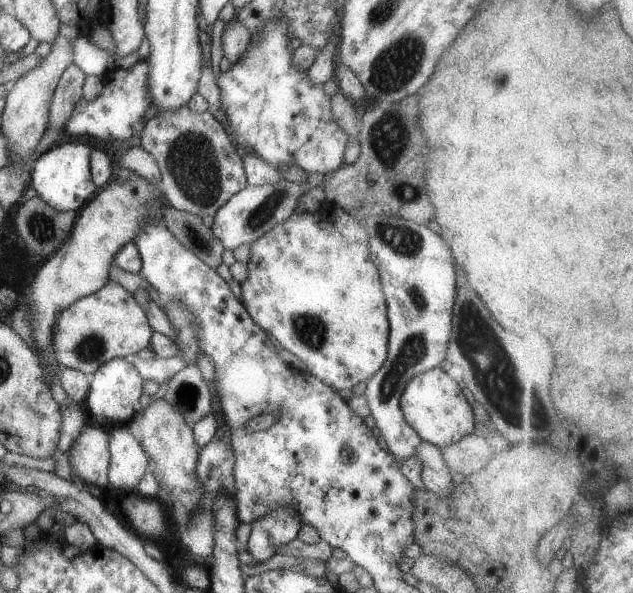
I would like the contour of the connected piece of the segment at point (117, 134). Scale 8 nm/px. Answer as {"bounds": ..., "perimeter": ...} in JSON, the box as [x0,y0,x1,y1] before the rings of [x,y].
{"bounds":[64,60,152,142],"perimeter":[[[139,60],[129,68],[117,67],[104,78],[101,94],[93,100],[81,98],[76,102],[64,129],[70,138],[89,136],[105,142],[121,142],[137,138],[142,133],[147,110],[152,106],[152,96],[148,85],[149,63]]]}

